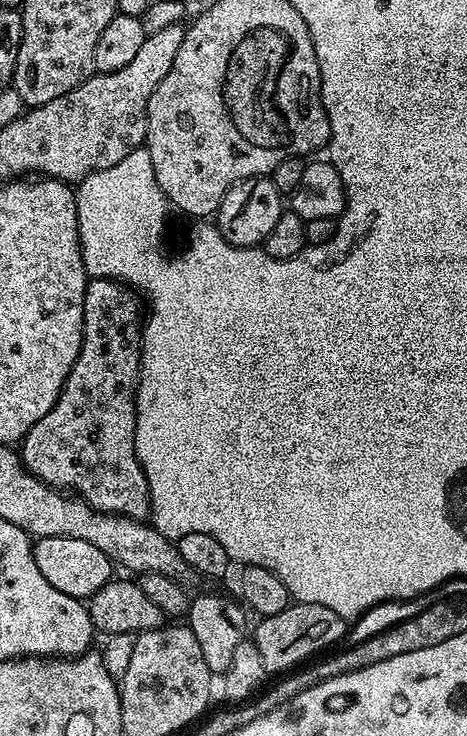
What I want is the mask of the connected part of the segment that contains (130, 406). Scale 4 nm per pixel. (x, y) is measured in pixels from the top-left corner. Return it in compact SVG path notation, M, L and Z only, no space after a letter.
M89 279L78 358L58 402L24 435L18 455L25 468L51 488L79 496L98 512L147 521L152 499L134 450L141 339L141 297L118 280Z

